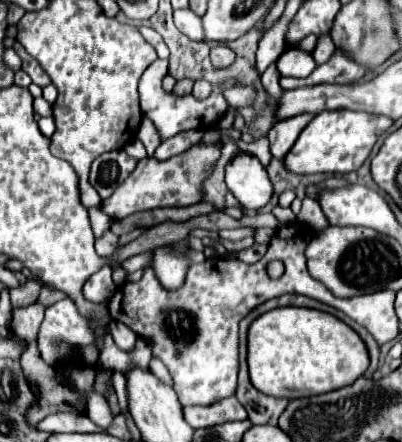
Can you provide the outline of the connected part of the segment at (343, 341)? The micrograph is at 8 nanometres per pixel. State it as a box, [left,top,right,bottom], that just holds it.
[248,308,370,398]

